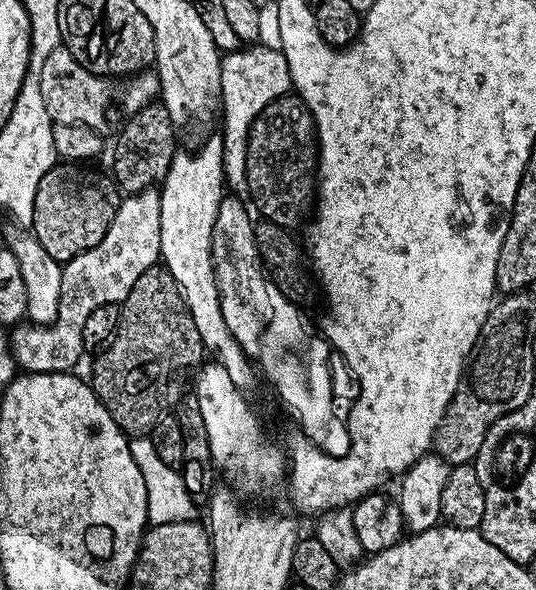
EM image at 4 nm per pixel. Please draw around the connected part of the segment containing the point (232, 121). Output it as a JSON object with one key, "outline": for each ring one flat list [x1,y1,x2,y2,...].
{"outline":[[253,45,245,50,224,54,221,58,220,73,225,181,232,194,245,199,249,195,246,181,246,145,249,142,250,127,267,103,286,96,292,90,290,68,287,67,286,57,280,50]]}

